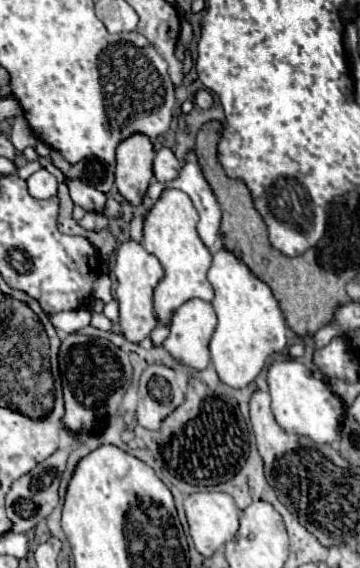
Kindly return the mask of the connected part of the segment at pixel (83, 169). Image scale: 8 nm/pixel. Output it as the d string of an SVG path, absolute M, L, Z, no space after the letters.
M50 152L50 162L66 176L66 178L78 178L86 180L86 184L98 188L100 192L108 192L114 186L114 168L98 158L86 158L74 166L70 166L60 152Z

